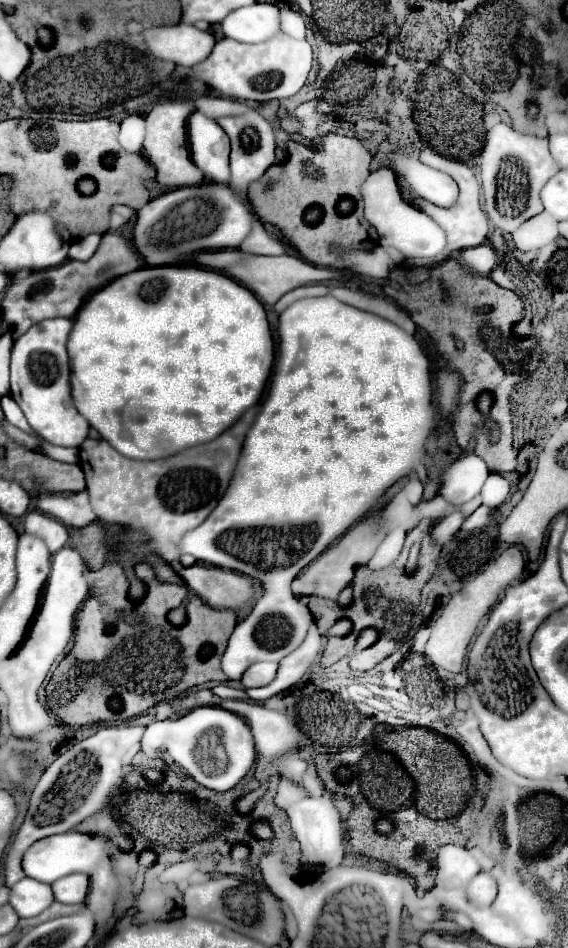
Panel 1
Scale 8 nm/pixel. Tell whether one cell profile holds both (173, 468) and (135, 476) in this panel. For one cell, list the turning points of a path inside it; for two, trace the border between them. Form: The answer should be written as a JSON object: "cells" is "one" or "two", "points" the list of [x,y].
{"cells":"one","points":[[154,470]]}

